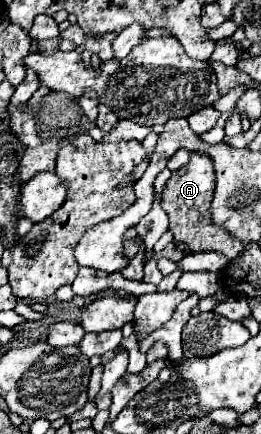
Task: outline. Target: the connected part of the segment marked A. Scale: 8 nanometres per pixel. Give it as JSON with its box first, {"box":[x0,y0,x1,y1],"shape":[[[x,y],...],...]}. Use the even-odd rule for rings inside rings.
{"box":[161,153,243,259],"shape":[[[193,153],[189,163],[183,169],[177,169],[171,173],[171,179],[165,183],[165,189],[161,193],[161,205],[165,207],[165,213],[169,215],[169,231],[173,233],[173,239],[177,243],[185,243],[189,251],[215,251],[225,255],[227,259],[235,259],[243,245],[227,235],[223,229],[211,225],[209,217],[209,207],[211,207],[211,197],[215,189],[215,171],[213,163],[207,155]]]}

